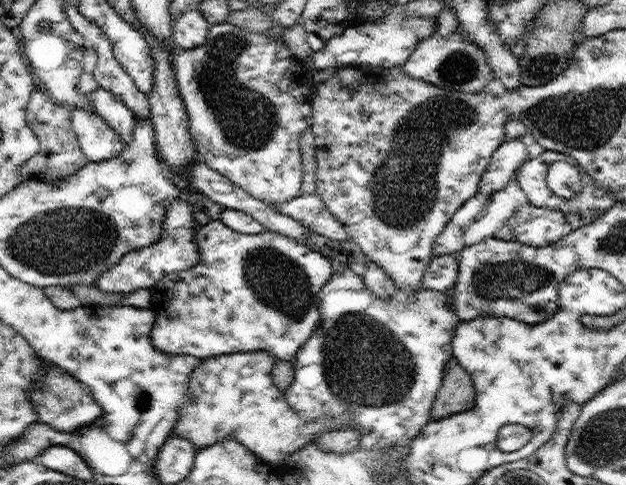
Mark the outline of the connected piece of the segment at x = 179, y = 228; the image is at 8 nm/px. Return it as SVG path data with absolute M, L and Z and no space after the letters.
M181 199L172 200L168 206L163 221L161 241L137 251L131 251L121 258L121 261L99 275L93 286L107 293L127 294L135 292L138 288L149 289L156 282L171 273L189 270L199 264L199 251L195 243L195 234L198 224L194 222L193 205Z

